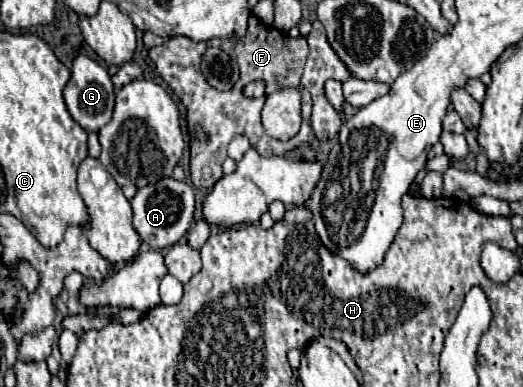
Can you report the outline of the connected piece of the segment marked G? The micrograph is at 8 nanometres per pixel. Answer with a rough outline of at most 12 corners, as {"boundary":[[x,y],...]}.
{"boundary":[[88,56],[72,62],[64,100],[86,132],[112,118],[108,70]]}

